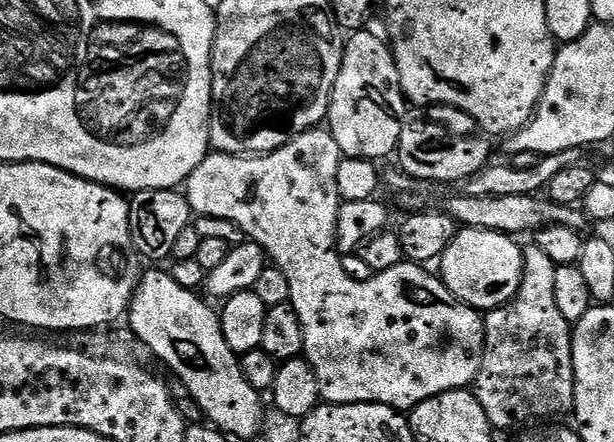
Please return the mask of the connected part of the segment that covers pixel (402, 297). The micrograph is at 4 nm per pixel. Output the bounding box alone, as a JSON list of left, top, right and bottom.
[184,129,486,413]

